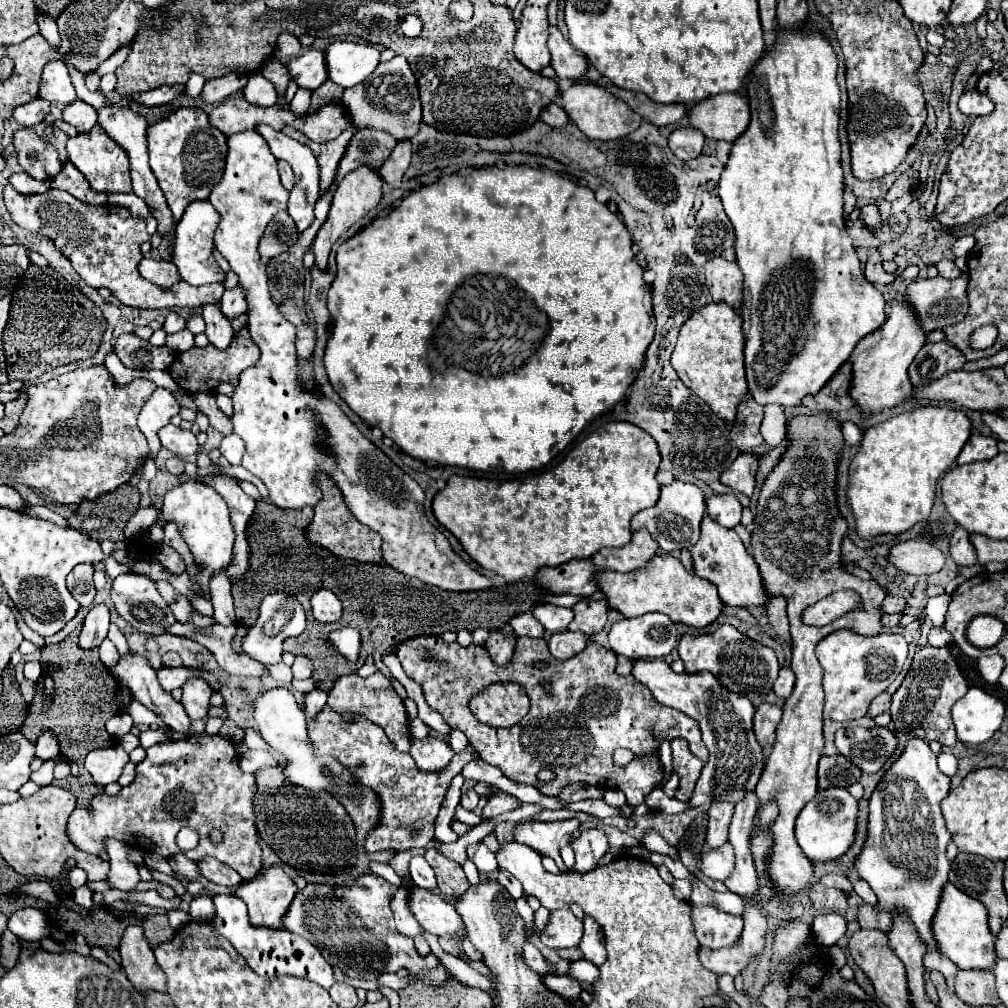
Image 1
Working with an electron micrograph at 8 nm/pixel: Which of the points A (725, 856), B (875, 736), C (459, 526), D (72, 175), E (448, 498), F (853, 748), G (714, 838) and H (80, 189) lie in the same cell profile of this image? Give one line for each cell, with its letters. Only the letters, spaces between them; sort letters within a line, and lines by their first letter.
A
B F
C E
D H
G

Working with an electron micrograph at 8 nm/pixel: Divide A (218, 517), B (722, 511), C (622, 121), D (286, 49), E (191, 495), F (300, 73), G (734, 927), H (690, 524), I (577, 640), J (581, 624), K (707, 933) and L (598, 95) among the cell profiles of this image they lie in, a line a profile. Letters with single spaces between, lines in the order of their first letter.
A E
B
C L
D
F
G K
H
I
J

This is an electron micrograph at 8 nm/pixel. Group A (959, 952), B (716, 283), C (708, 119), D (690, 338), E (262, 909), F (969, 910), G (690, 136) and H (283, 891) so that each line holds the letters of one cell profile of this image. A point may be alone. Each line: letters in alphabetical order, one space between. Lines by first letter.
A F
B
C
D
E H
G

